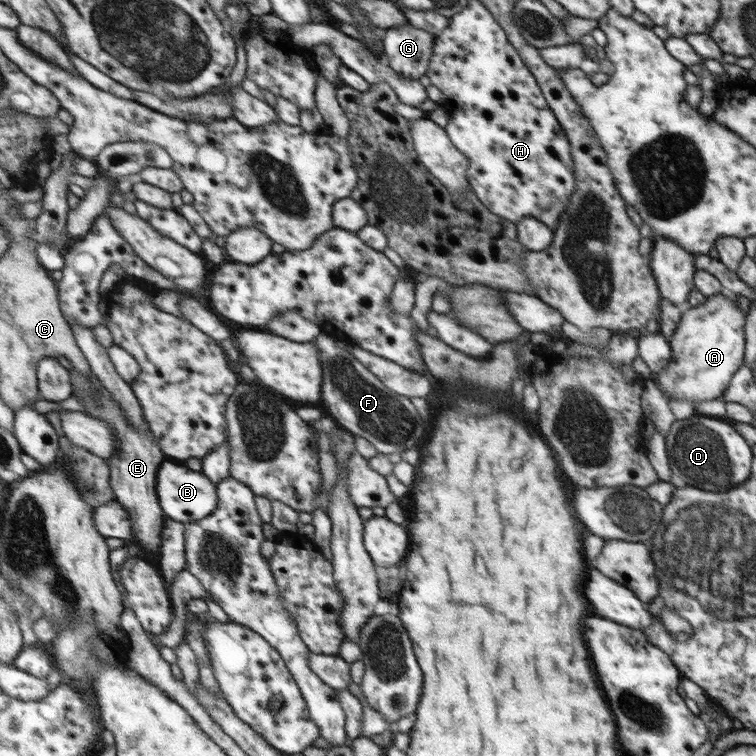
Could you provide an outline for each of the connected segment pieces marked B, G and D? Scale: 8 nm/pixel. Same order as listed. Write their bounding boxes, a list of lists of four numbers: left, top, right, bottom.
[[158,459,221,525],[381,24,436,80],[666,414,752,494]]

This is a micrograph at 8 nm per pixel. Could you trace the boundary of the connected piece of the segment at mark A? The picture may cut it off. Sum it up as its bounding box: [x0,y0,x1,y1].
[654,292,746,405]

